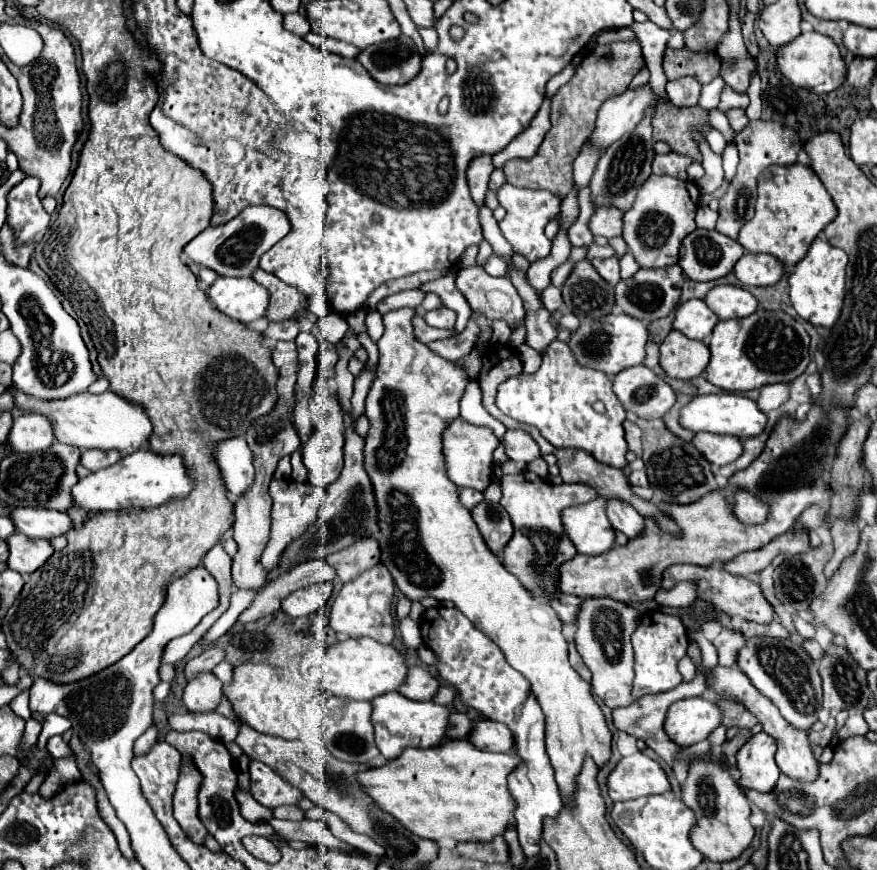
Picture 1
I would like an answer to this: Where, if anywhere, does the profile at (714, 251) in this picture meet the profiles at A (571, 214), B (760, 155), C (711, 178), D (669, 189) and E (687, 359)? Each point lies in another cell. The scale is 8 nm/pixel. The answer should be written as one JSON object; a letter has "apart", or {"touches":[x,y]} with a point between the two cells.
{"A":"apart","B":{"touches":[725,234]},"C":"apart","D":{"touches":[681,242]},"E":"apart"}

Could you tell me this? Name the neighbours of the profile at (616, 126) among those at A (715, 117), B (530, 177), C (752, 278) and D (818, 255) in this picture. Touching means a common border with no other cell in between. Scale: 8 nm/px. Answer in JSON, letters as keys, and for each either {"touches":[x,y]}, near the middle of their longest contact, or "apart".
{"A":"apart","B":{"touches":[600,107]},"C":"apart","D":"apart"}

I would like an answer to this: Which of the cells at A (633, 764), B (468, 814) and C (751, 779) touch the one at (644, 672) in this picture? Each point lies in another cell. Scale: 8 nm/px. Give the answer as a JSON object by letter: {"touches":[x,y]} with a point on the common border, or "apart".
{"A":"apart","B":"apart","C":"apart"}

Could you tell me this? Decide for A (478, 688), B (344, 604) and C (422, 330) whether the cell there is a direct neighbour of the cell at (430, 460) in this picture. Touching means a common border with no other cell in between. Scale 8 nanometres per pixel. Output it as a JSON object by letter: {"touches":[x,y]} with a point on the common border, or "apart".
{"A":{"touches":[530,688]},"B":{"touches":[390,574]},"C":{"touches":[413,330]}}

